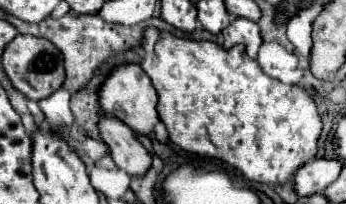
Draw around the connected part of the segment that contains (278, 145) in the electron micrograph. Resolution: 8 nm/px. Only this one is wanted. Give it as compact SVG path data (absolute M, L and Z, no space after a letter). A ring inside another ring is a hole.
M148 28L142 48L146 54L140 66L158 92L158 116L168 128L170 140L182 150L200 158L222 160L240 170L248 180L272 186L286 184L298 168L316 158L322 120L314 100L300 86L288 86L266 76L258 62L248 58L244 46L224 50L214 42L192 42L176 38L170 32L160 34L156 28Z

